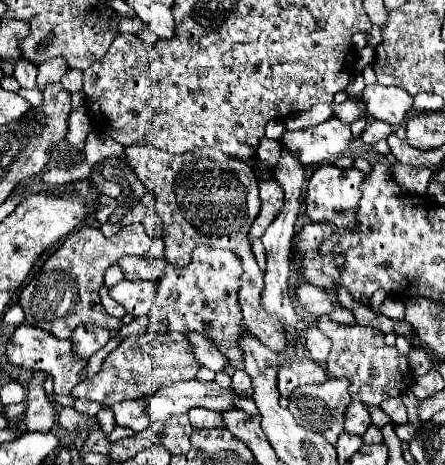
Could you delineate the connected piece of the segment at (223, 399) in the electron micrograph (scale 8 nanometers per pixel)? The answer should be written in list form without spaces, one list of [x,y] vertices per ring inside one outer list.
[[[176,381],[150,395],[148,417],[152,421],[166,421],[172,415],[188,413],[190,407],[206,407],[212,411],[230,411],[234,401],[240,399],[234,387],[222,389],[216,381]]]

